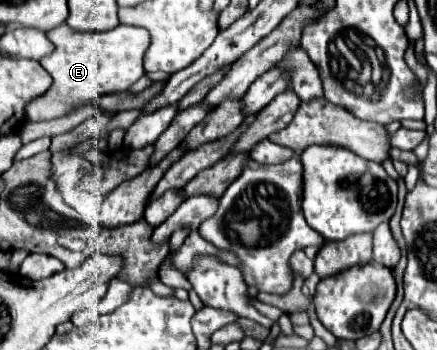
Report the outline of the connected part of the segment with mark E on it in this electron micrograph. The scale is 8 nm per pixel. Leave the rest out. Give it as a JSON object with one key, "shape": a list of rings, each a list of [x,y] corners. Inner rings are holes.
{"shape":[[[60,24],[48,32],[50,42],[56,46],[50,56],[40,60],[42,68],[54,78],[52,88],[26,108],[30,122],[52,120],[70,114],[74,108],[96,102],[104,94],[124,92],[138,78],[144,76],[142,58],[148,48],[148,30],[136,26],[116,26],[108,32],[76,32],[68,24]]]}

